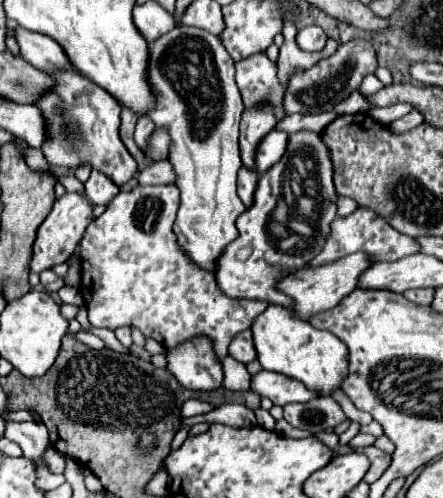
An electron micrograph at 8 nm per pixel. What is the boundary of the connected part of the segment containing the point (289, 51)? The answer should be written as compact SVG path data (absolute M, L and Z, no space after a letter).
M285 20L283 22L283 36L285 36L285 44L281 46L279 50L279 76L283 78L283 82L289 82L291 74L295 70L307 70L311 68L315 62L319 62L321 58L327 58L329 54L335 54L335 50L339 48L339 42L329 38L325 48L321 52L303 52L297 42L295 42L295 32L297 32L297 26L295 26L295 20Z

